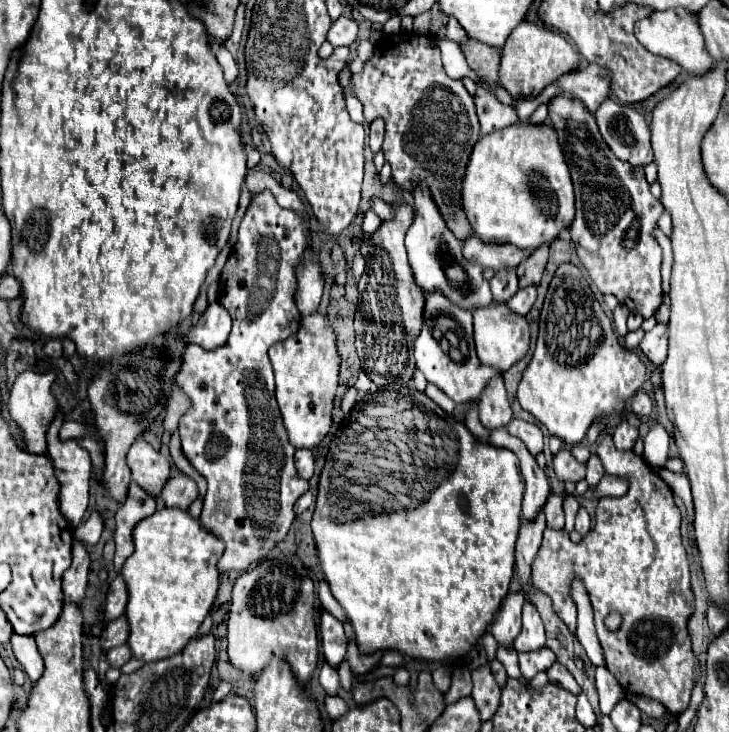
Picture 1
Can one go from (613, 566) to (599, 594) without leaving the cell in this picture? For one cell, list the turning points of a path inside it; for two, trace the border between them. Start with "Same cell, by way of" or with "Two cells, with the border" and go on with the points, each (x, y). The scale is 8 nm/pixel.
Same cell, by way of (605, 580)

